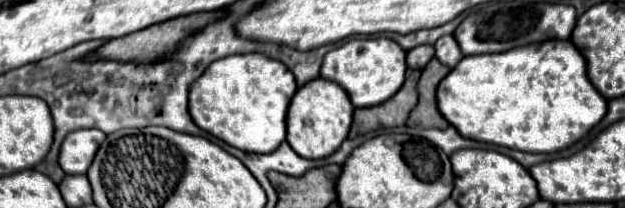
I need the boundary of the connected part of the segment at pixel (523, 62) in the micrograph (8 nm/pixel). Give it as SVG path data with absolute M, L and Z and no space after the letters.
M544 40L502 54L466 56L438 86L438 110L464 136L522 152L556 152L584 138L608 110L608 100L586 76L584 56L570 40Z

